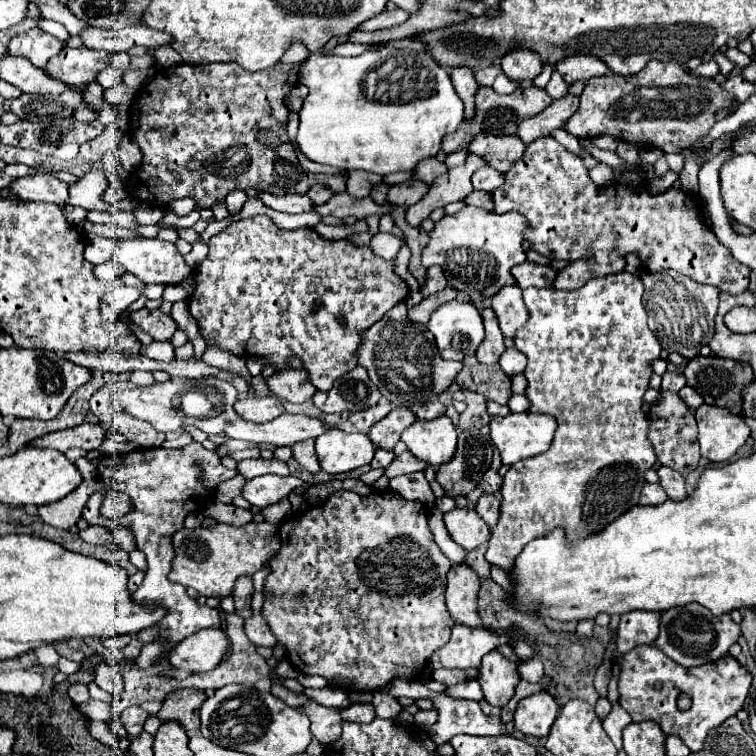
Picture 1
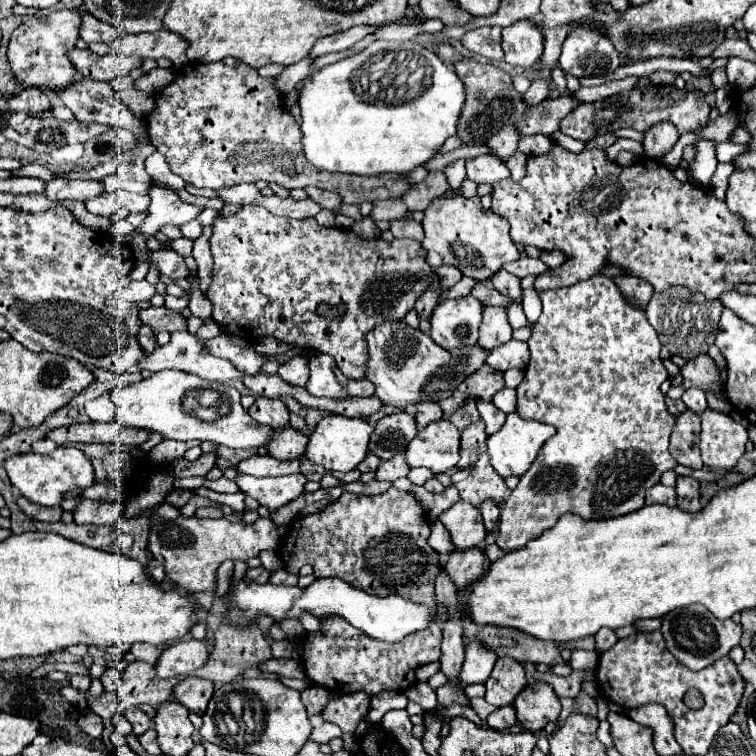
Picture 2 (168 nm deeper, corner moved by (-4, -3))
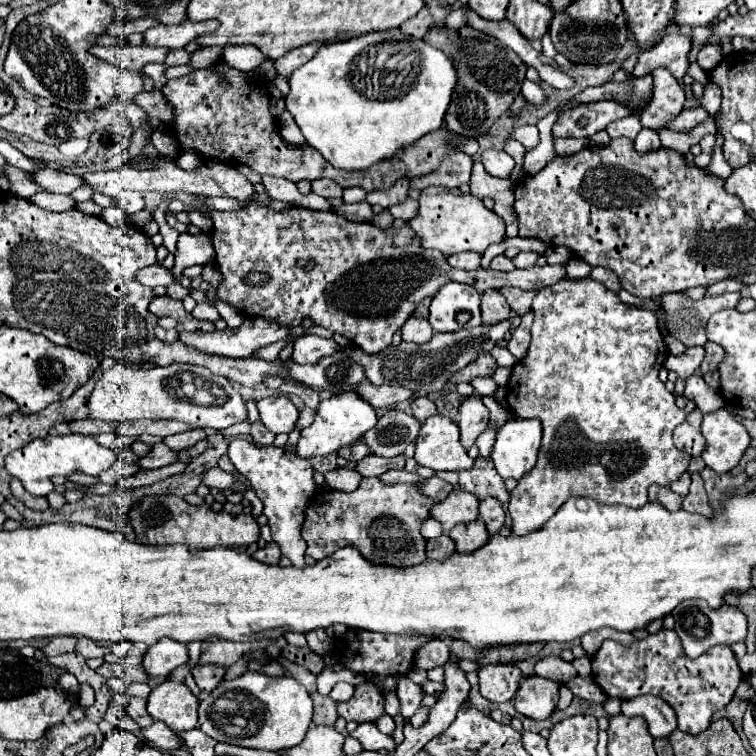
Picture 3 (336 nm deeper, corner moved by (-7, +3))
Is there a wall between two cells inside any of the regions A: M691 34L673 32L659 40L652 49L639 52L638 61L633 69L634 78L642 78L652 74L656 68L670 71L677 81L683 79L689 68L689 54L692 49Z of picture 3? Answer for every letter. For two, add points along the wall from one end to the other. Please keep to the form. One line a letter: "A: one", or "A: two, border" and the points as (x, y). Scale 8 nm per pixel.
A: one

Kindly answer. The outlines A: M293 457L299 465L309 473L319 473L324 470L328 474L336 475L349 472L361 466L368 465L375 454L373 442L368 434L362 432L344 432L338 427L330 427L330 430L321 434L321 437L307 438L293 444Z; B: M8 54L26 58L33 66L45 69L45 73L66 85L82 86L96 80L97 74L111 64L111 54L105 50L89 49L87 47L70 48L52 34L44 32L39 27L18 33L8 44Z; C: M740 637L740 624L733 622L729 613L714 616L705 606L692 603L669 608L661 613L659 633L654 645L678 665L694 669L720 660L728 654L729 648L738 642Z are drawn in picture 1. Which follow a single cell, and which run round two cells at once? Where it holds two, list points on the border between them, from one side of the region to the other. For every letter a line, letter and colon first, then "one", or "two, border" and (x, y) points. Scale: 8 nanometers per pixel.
A: two, border (314, 438), (314, 453), (322, 469)
B: two, border (64, 44), (48, 60), (44, 68)
C: one

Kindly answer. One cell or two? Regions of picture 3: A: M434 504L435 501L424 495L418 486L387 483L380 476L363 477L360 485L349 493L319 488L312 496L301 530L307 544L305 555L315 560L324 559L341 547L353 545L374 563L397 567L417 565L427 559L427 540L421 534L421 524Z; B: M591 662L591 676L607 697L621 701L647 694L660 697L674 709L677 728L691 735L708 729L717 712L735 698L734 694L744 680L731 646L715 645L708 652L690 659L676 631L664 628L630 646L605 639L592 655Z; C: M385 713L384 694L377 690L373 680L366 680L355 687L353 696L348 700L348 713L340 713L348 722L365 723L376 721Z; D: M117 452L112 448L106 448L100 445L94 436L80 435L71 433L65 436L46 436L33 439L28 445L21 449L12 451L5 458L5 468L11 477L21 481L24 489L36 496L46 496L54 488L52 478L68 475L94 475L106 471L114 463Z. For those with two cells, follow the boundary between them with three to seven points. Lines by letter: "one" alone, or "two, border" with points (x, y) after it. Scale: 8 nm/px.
A: one
B: one
C: one
D: one

